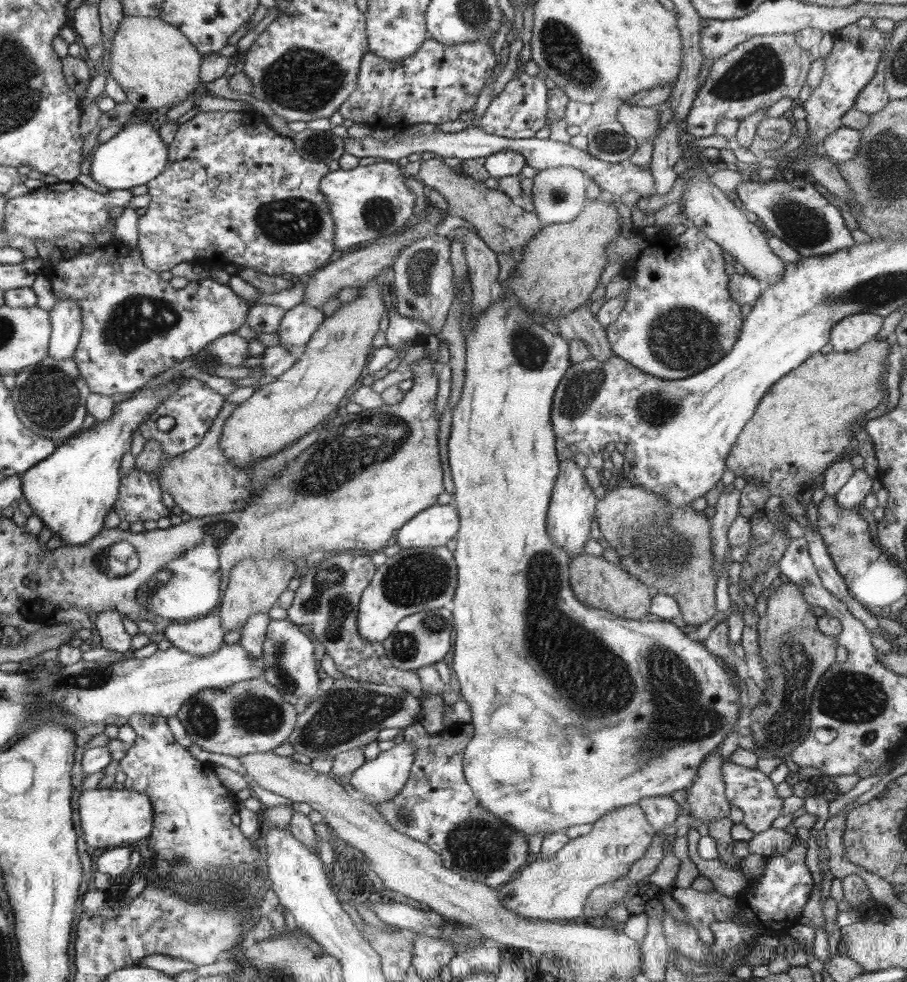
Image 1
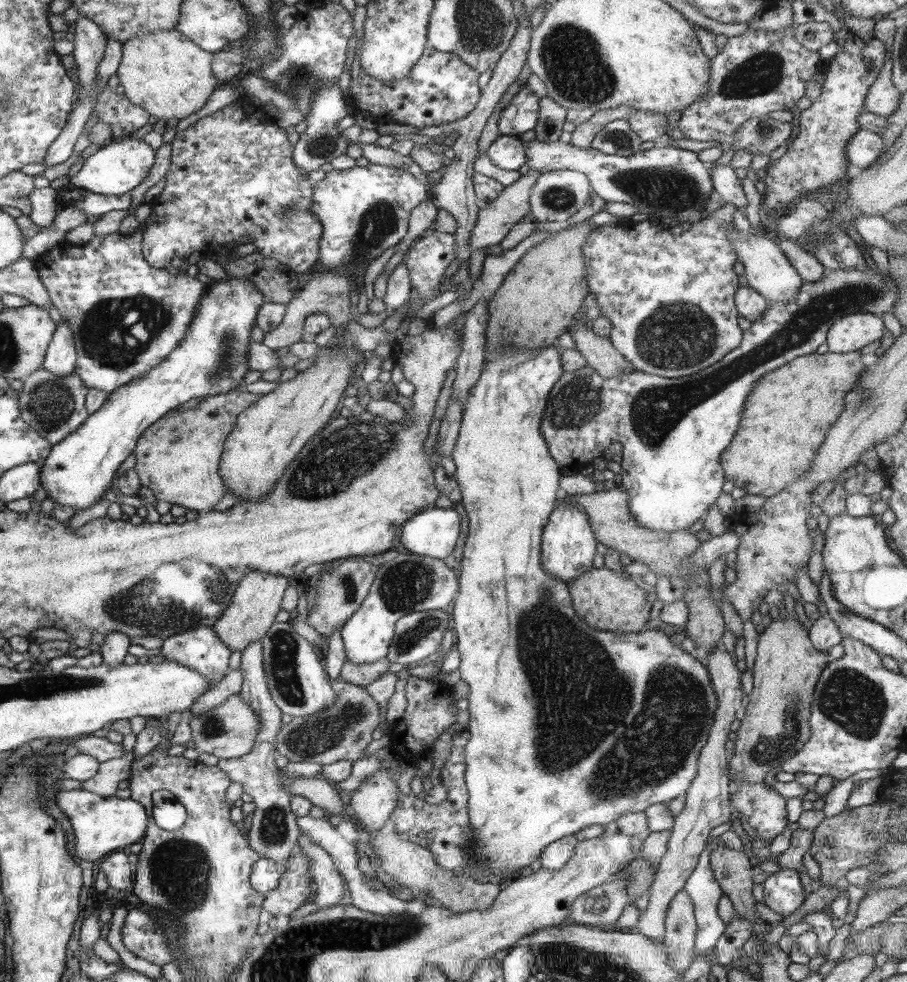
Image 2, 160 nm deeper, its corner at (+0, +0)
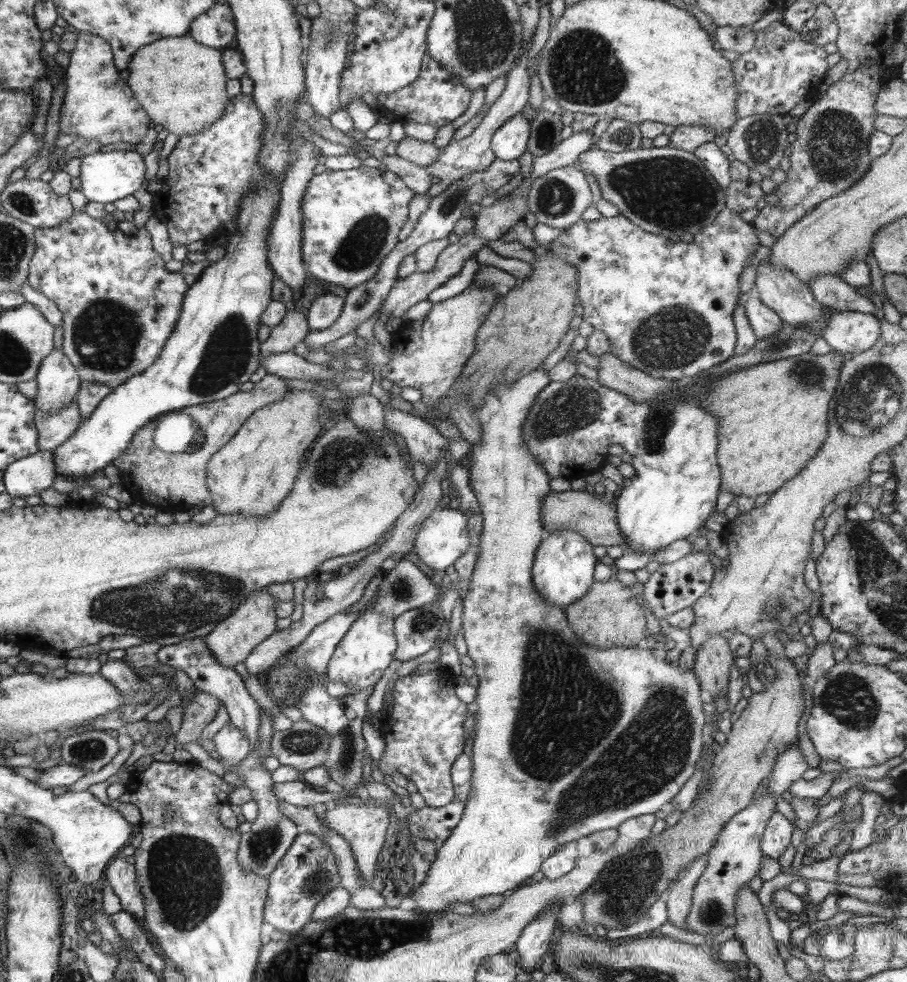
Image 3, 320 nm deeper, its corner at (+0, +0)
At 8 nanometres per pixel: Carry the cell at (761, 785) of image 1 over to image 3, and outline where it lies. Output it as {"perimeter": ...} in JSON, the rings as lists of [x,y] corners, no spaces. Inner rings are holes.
{"perimeter":[[[775,809],[761,838],[761,849],[765,856],[778,861],[780,855],[788,848],[794,830],[793,824]]]}

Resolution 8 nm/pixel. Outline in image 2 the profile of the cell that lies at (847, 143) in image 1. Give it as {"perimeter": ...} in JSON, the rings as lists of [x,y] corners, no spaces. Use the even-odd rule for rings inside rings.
{"perimeter":[[[868,130],[858,131],[846,145],[846,158],[850,168],[853,171],[859,171],[870,167],[884,152],[882,147],[884,142],[880,134]]]}

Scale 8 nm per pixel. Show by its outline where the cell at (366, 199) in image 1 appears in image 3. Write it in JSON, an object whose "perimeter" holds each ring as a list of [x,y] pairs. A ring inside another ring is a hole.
{"perimeter":[[[360,166],[352,170],[316,174],[310,180],[300,205],[304,268],[317,279],[332,282],[347,290],[370,281],[379,272],[382,261],[398,246],[398,234],[408,220],[408,202],[414,195],[405,180],[384,167]]]}

